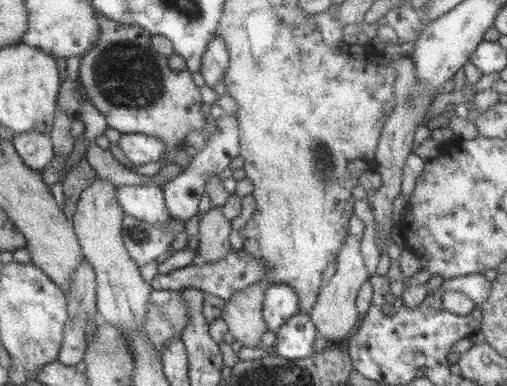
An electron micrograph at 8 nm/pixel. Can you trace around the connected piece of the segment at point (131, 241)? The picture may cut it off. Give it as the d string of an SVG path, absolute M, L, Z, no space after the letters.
M124 215L122 227L126 249L139 267L165 257L175 236L186 228L180 218L171 217L170 223L161 228L131 215Z

